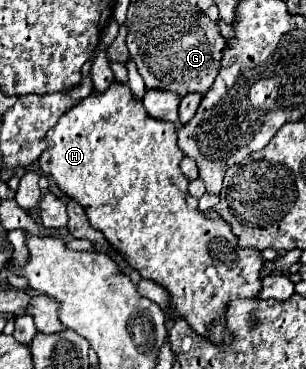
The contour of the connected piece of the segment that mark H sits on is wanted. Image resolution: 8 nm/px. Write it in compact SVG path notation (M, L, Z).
M113 82L107 92L103 92L103 94L95 94L95 92L93 92L89 98L81 100L77 106L73 106L69 112L65 112L65 114L59 118L59 122L55 124L55 128L47 132L47 142L51 144L51 148L49 148L47 152L43 152L43 156L39 158L39 168L43 170L43 174L51 176L51 180L55 182L55 186L57 186L65 196L77 200L77 202L85 208L91 226L97 228L97 230L101 230L101 232L105 234L107 242L109 242L117 252L121 252L121 254L127 258L127 264L129 264L133 270L137 270L137 272L141 274L141 278L153 280L153 282L161 284L161 286L169 292L171 304L169 304L167 318L173 320L173 322L179 320L179 318L183 318L183 320L187 320L187 324L189 324L195 332L199 332L201 336L211 338L211 342L217 344L219 348L227 348L227 346L231 344L231 340L233 340L233 334L227 332L227 328L225 328L225 320L227 320L225 308L227 308L227 304L229 304L231 300L237 300L237 298L259 298L259 292L261 292L261 288L263 288L263 286L261 286L261 274L259 274L259 272L261 272L261 268L263 268L263 264L265 264L265 258L261 256L261 252L255 252L253 248L239 248L239 246L237 246L237 240L235 240L235 236L233 236L233 232L231 232L231 228L229 228L229 224L227 224L223 218L219 218L213 210L201 212L201 210L197 208L197 202L199 202L199 200L189 194L189 190L187 190L189 180L187 180L187 178L181 174L181 170L179 170L179 162L183 160L183 152L181 152L181 148L177 146L175 124L169 124L169 122L155 120L155 118L147 116L141 100L135 100L135 98L133 98L129 86L123 86L123 84L119 84L119 82Z

